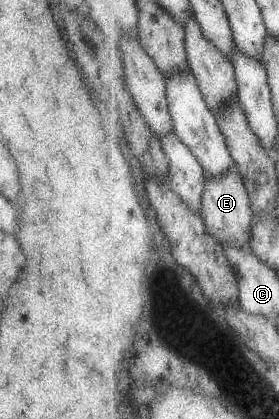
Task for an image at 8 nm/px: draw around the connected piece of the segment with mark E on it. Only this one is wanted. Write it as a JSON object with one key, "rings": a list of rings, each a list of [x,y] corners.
{"rings":[[[237,162],[229,167],[221,177],[206,179],[203,191],[203,217],[209,233],[224,243],[231,243],[235,247],[251,247],[251,229],[253,229],[254,213],[249,201],[247,187],[243,183],[243,175],[239,175]]]}

